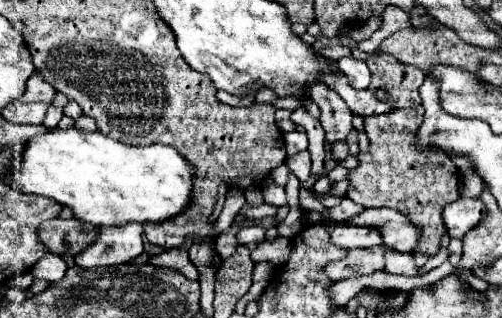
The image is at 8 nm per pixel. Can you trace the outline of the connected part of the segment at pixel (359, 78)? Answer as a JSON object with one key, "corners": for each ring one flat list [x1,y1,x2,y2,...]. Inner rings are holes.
{"corners":[[340,59,338,67,350,79,350,85,354,89,368,89,368,85,370,85,370,71,368,71,364,61,358,61,358,59]]}

